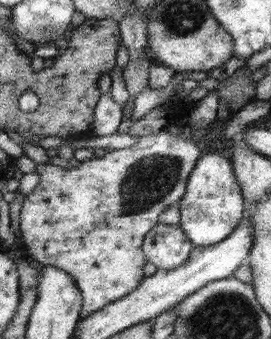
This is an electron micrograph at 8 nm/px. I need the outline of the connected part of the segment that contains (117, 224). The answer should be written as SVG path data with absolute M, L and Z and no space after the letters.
M161 130L153 134L141 136L140 140L123 150L111 150L101 157L89 158L83 161L77 167L68 169L60 168L52 164L36 164L34 171L39 175L39 183L33 191L23 197L21 208L19 209L19 231L22 233L22 246L25 249L26 257L34 260L42 266L55 267L61 271L65 271L69 277L73 278L76 286L80 289L83 304L80 309L80 319L87 317L90 313L104 308L106 304L111 304L113 301L121 300L129 293L135 291L144 280L143 267L146 263L144 260L144 253L141 249L144 244L144 238L152 231L159 221L160 213L164 211L168 205L177 204L186 191L188 185L188 177L192 173L193 168L196 167L196 161L200 159L201 147L195 142L191 142L187 136L172 135L168 131Z

